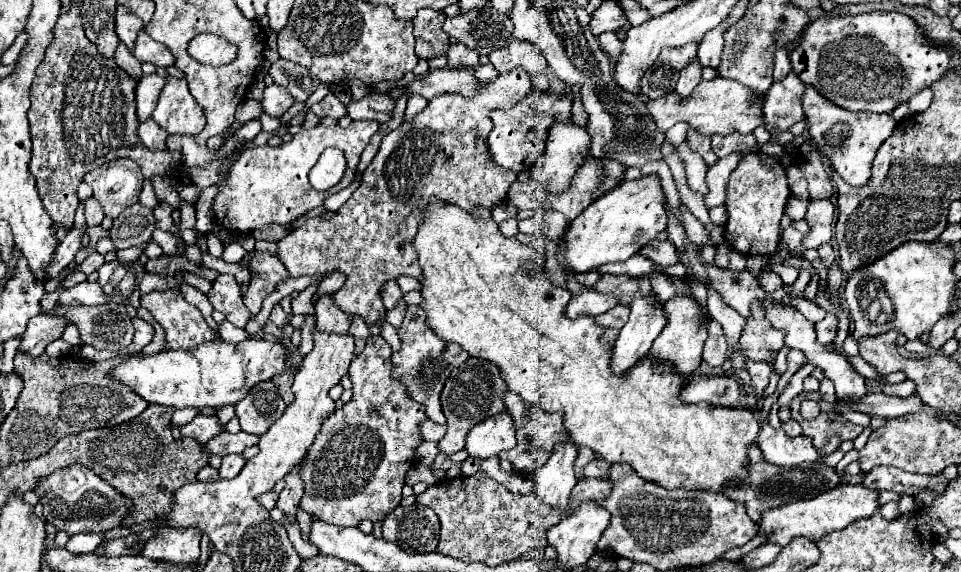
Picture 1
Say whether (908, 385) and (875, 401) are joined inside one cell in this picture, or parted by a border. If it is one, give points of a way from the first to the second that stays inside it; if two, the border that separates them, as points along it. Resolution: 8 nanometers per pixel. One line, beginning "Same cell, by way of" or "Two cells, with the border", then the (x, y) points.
Two cells, with the border (881, 391), (884, 394), (887, 394), (888, 396), (899, 396), (902, 398), (911, 396), (912, 394), (916, 393)

